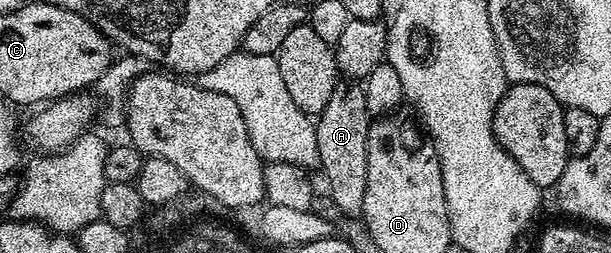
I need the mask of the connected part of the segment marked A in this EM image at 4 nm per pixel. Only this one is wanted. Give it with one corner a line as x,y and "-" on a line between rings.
359,83
336,84
333,95
329,95
329,103
325,103
325,111
317,114
315,121
319,169
327,180
326,192
340,213
347,217
359,217
363,212
369,179
367,136
371,123
372,118
367,112
367,94

